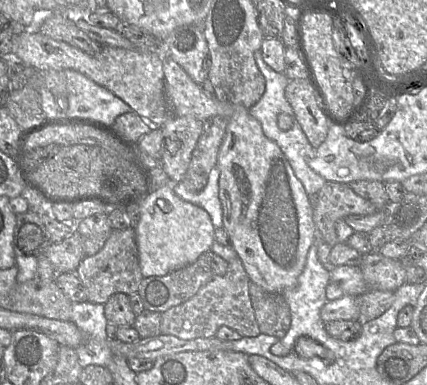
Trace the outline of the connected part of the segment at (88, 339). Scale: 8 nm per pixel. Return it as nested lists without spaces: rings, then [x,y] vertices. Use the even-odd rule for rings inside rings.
[[[88,301],[72,303],[70,321],[84,335],[84,345],[75,349],[81,367],[107,367],[114,355],[108,346],[104,305]]]

